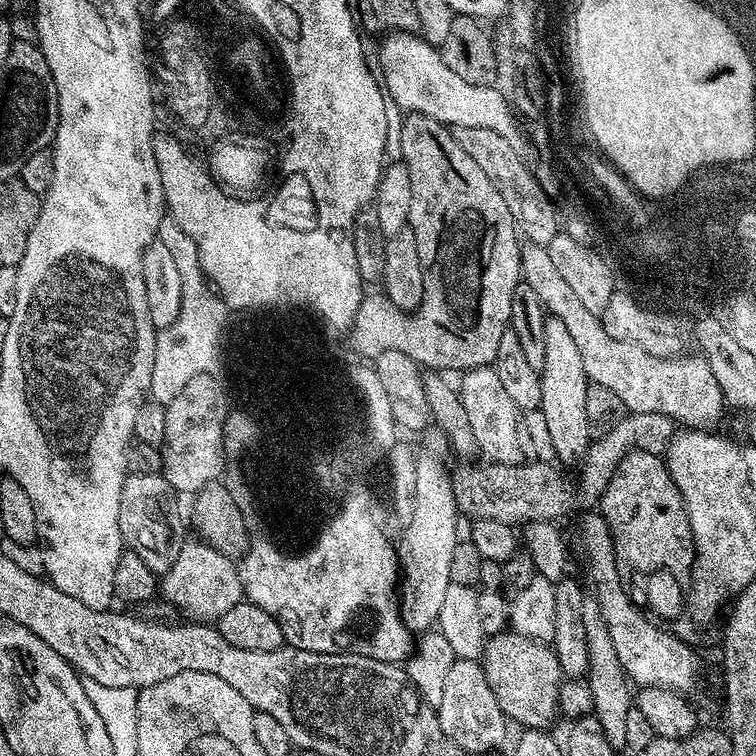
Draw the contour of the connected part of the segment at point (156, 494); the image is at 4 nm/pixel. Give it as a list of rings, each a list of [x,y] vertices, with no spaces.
[[[129,471],[122,486],[122,502],[118,506],[121,537],[139,550],[144,562],[157,574],[168,572],[186,543],[184,524],[180,521],[178,493],[163,474],[142,474]]]

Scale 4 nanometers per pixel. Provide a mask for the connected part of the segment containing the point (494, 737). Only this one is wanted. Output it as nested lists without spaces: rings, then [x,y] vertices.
[[[453,659],[450,671],[446,673],[446,682],[442,682],[442,702],[435,705],[435,709],[442,730],[470,754],[496,748],[504,740],[506,717],[498,706],[498,698],[494,698],[494,690],[490,690],[490,682],[486,682],[479,659]]]

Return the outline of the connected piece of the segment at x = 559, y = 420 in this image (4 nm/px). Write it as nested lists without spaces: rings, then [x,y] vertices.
[[[555,318],[545,319],[544,326],[546,358],[544,365],[538,370],[542,382],[542,402],[539,410],[545,415],[556,451],[556,460],[561,465],[576,466],[584,459],[590,443],[590,425],[586,418],[586,390],[590,381],[584,369],[582,354],[578,354],[578,346],[574,346],[574,338],[570,338],[570,330],[566,330],[564,323]]]

